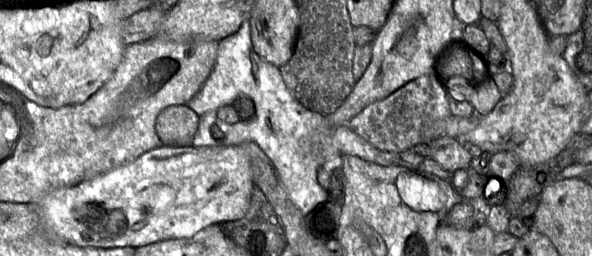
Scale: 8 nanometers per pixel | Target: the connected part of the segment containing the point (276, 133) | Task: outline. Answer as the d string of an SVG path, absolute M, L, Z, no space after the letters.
M249 19L242 22L239 30L236 33L234 33L234 34L232 34L232 35L230 35L230 36L228 36L228 37L226 37L218 42L217 58L216 58L216 62L215 62L215 65L213 67L213 70L212 70L210 76L208 77L208 79L206 80L206 82L203 84L200 91L187 103L187 105L192 110L194 110L197 113L197 115L200 117L208 111L218 110L220 107L223 107L225 105L232 105L233 102L238 97L246 98L246 113L249 114L252 119L243 121L243 120L241 120L241 118L239 118L238 122L236 122L235 124L229 125L229 124L225 123L224 121L222 121L221 119L219 119L217 116L217 120L215 123L220 128L225 130L225 132L226 132L224 138L219 139L219 143L222 143L222 146L237 146L238 144L245 143L245 142L256 143L262 149L262 151L269 157L271 162L273 163L273 165L276 169L277 175L278 175L290 201L301 211L301 213L304 216L306 216L310 211L312 211L317 205L319 205L319 204L321 204L329 199L328 190L325 190L324 188L322 188L317 180L317 171L321 166L328 166L329 168L331 168L331 172L332 172L332 169L334 169L334 168L341 169L343 155L357 156L365 161L372 162L372 163L375 163L375 164L378 164L381 166L397 165L398 153L380 151L376 147L374 147L372 144L367 142L365 139L360 137L358 134L356 134L354 131L352 131L351 128L349 127L349 125L348 126L338 126L338 127L330 126L330 124L327 122L326 117L323 114L310 111L310 110L306 109L305 107L303 107L289 92L289 90L286 87L286 85L283 81L283 78L281 76L280 69L277 68L276 66L266 62L265 60L263 60L254 51L252 41L251 41L251 31L250 31Z

